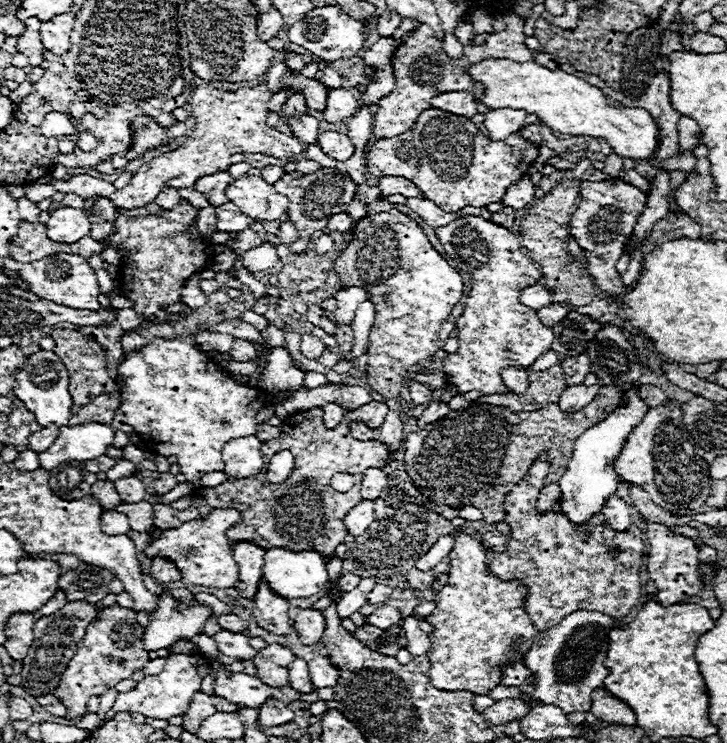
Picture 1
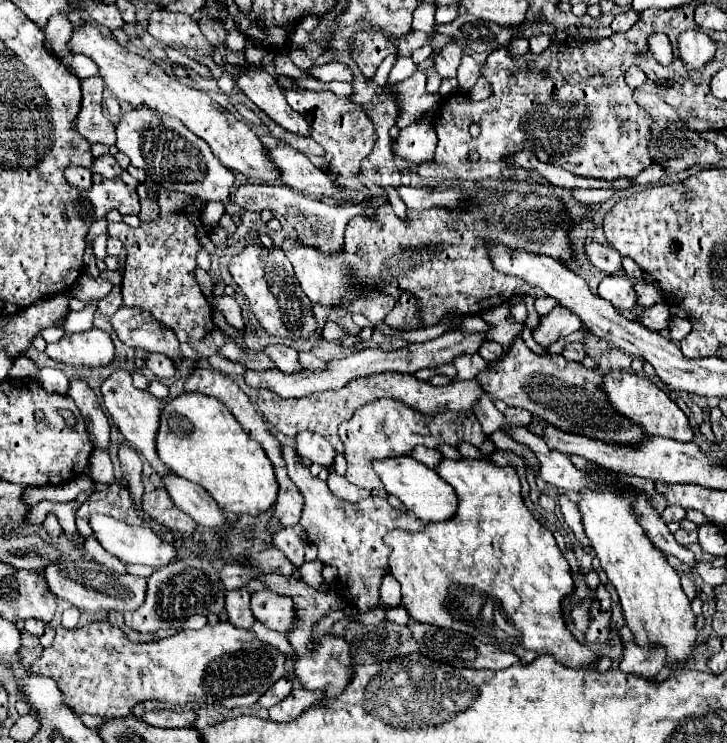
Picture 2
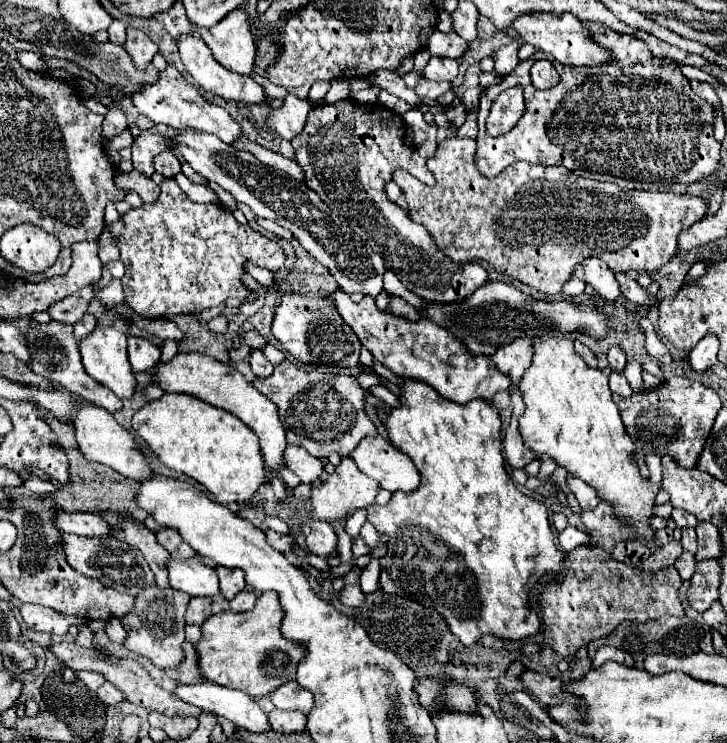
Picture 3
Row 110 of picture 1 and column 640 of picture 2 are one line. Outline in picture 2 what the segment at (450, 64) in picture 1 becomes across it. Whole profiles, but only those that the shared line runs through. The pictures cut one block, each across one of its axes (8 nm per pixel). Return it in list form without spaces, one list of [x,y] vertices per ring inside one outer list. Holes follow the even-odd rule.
[[[614,370],[614,372],[604,376],[602,390],[608,394],[608,400],[612,400],[612,406],[616,406],[616,410],[620,410],[620,414],[640,422],[648,430],[648,434],[672,438],[672,440],[678,440],[678,442],[690,442],[692,440],[694,434],[692,434],[692,428],[688,424],[686,414],[676,406],[676,402],[672,402],[668,398],[668,394],[664,390],[660,390],[648,378],[636,376],[634,372]]]

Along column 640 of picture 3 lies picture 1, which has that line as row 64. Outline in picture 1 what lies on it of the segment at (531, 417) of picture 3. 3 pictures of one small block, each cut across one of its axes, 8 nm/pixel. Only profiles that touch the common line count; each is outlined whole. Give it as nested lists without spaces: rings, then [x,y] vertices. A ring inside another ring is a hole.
[[[482,60],[470,68],[472,80],[478,80],[486,86],[484,104],[488,108],[524,108],[530,114],[536,114],[550,130],[602,138],[610,144],[612,152],[622,158],[644,160],[654,168],[664,168],[670,172],[684,172],[686,176],[696,168],[694,150],[676,152],[676,156],[666,160],[656,160],[654,154],[660,144],[660,128],[656,120],[644,108],[626,108],[620,102],[608,98],[600,88],[590,82],[566,74],[564,70],[548,70],[536,62],[514,62],[514,60]]]

